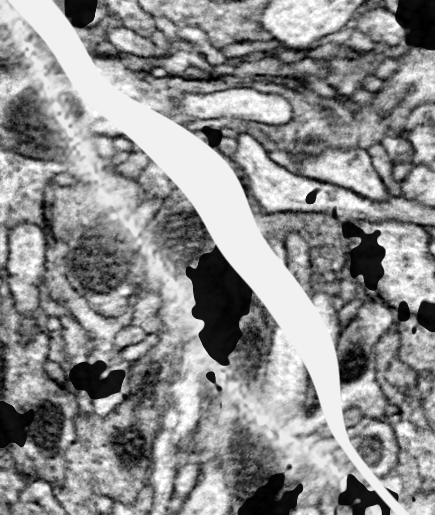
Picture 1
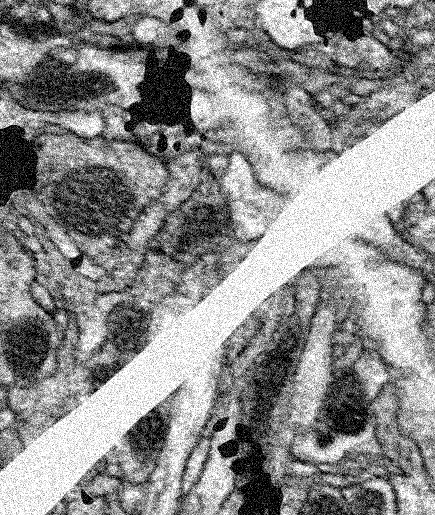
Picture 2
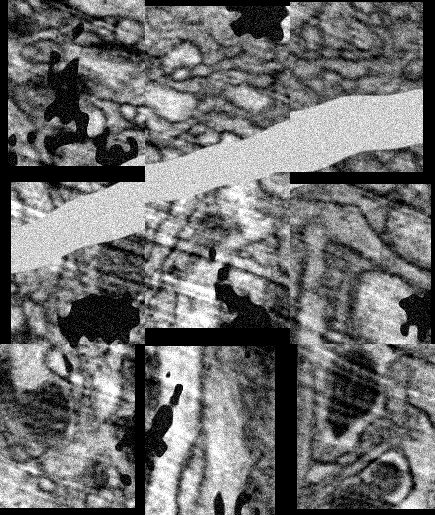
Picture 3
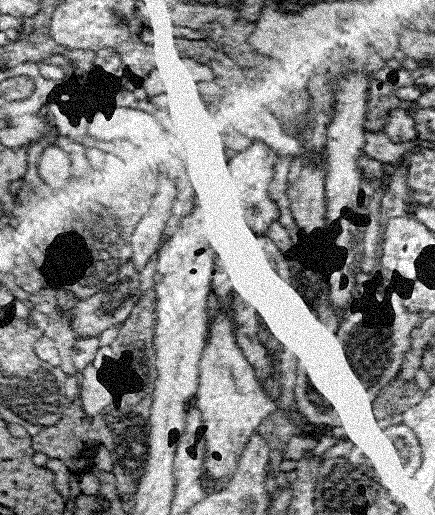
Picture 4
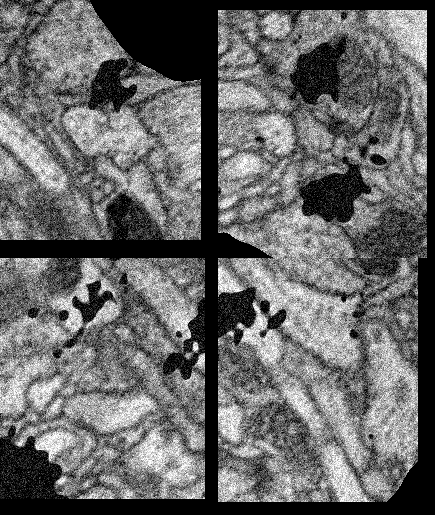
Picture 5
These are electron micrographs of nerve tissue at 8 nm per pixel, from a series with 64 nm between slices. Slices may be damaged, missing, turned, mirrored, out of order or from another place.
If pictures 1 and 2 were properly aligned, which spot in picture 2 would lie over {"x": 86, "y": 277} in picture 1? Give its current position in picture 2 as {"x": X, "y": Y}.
{"x": 65, "y": 211}

